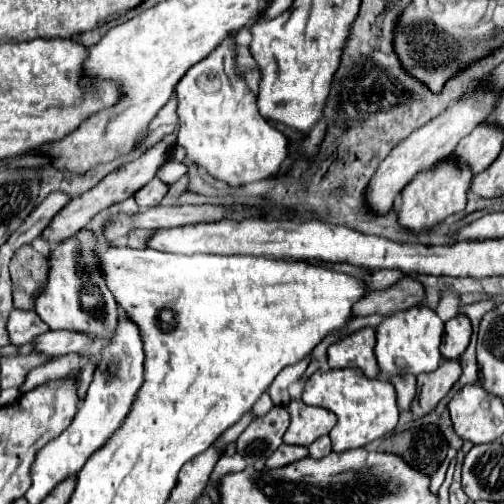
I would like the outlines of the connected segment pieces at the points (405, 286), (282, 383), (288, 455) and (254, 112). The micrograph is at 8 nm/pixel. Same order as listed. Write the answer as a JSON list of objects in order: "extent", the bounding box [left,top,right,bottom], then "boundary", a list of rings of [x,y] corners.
[{"extent":[353,277,425,317],"boundary":[[[403,277],[393,287],[385,289],[385,291],[373,291],[373,293],[365,295],[361,301],[357,301],[353,305],[353,315],[365,317],[365,315],[379,313],[379,315],[387,317],[397,311],[415,307],[417,303],[423,301],[423,297],[425,297],[423,285],[411,277]]]},{"extent":[267,355,311,405],"boundary":[[[307,355],[301,363],[295,363],[293,367],[287,367],[285,371],[281,371],[281,375],[269,385],[267,393],[271,395],[271,401],[273,401],[275,405],[287,405],[287,403],[289,403],[289,393],[287,393],[287,389],[289,389],[289,385],[291,385],[293,381],[297,381],[297,379],[303,375],[303,371],[307,369],[309,361],[311,361],[311,355]]]},{"extent":[267,445,309,469],"boundary":[[[281,445],[269,459],[267,459],[267,467],[269,469],[277,469],[277,467],[283,467],[283,465],[289,465],[293,461],[299,461],[303,457],[307,457],[309,451],[307,447],[299,447],[299,445]]]},{"extent":[177,35,287,185],"boundary":[[[229,35],[217,49],[213,49],[205,61],[193,65],[183,79],[177,83],[177,115],[179,133],[177,145],[181,145],[195,165],[205,167],[213,177],[225,181],[227,185],[247,185],[253,181],[269,179],[279,173],[281,163],[287,159],[287,139],[275,127],[271,127],[257,109],[257,97],[247,87],[245,77],[239,73],[235,57],[235,35]]]}]

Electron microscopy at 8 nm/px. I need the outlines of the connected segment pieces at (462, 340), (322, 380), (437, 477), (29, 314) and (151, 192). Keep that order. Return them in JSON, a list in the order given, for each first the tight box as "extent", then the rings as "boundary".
[{"extent":[441,315,471,359],"boundary":[[[457,315],[445,323],[445,337],[441,343],[443,359],[459,359],[471,339],[471,323],[465,315]]]},{"extent":[301,369,399,451],"boundary":[[[357,369],[315,371],[305,383],[301,399],[307,405],[323,407],[337,415],[337,425],[329,433],[333,451],[355,449],[355,447],[363,447],[375,439],[381,439],[395,429],[397,419],[399,419],[393,385],[389,381],[369,379]]]},{"extent":[430,448,457,494],"boundary":[[[450,448],[448,450],[447,457],[443,461],[443,463],[441,463],[437,471],[435,471],[435,473],[431,476],[430,491],[433,494],[438,493],[438,490],[445,479],[445,475],[446,475],[446,471],[448,469],[449,463],[454,457],[456,457],[456,455],[457,455],[457,451],[455,449]]]},{"extent":[7,309,49,345],"boundary":[[[13,309],[7,321],[7,333],[9,333],[9,341],[11,345],[25,345],[31,343],[37,335],[47,333],[49,327],[45,327],[45,323],[41,323],[39,315],[35,311],[17,311]]]},{"extent":[135,177,169,209],"boundary":[[[153,177],[145,187],[141,187],[141,189],[135,193],[135,201],[137,201],[137,205],[139,205],[141,209],[155,207],[155,205],[161,203],[161,199],[167,195],[167,191],[169,191],[169,187],[167,187],[161,179]]]}]

